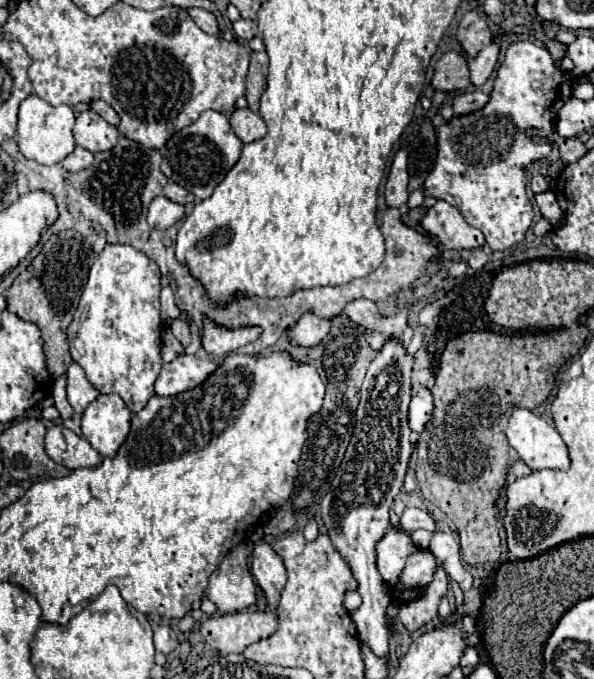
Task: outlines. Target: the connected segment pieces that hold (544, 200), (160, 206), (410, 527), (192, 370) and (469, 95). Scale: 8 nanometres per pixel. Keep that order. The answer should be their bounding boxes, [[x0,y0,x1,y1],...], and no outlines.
[[536,192,562,226],[148,196,184,230],[400,508,436,532],[154,354,218,396],[452,90,488,114]]

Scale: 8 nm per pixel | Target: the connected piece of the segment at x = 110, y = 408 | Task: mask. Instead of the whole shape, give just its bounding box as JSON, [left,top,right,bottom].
[82,394,132,456]

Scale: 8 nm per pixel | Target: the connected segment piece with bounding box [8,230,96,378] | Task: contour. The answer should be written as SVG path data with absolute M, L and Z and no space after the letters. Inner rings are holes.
M62 230L44 244L42 252L30 262L30 266L16 276L10 292L8 292L8 308L10 312L18 314L24 320L38 324L44 338L44 352L46 352L46 366L52 378L62 376L72 364L72 356L68 350L66 328L72 322L72 314L78 306L82 286L86 284L86 276L90 264L94 262L94 250L86 250L84 236L74 230Z

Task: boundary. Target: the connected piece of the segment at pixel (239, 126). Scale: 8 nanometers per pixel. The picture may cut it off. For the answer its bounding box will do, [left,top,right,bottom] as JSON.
[230,108,266,144]

